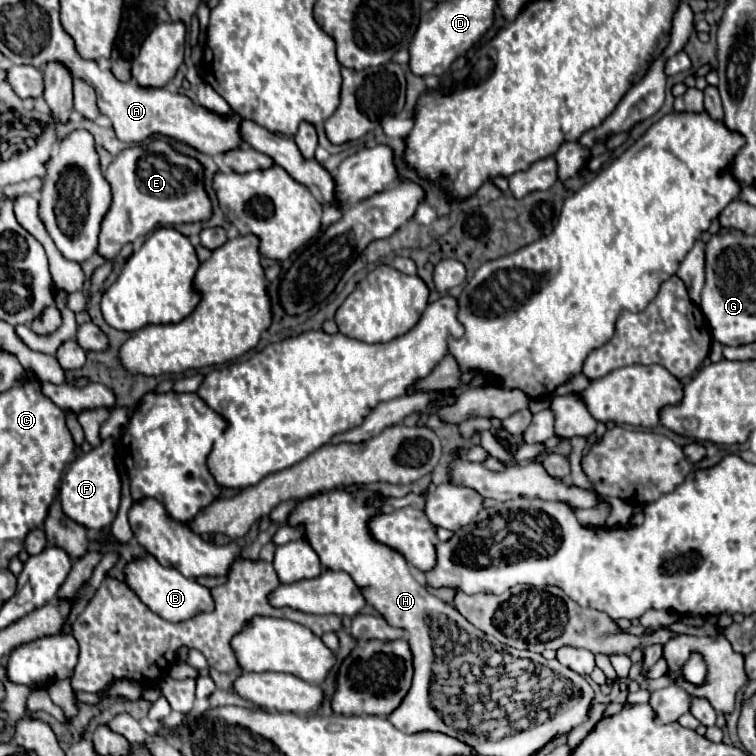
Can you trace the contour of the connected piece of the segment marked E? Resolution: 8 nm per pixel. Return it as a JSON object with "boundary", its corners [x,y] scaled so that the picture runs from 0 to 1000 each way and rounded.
{"boundary":[[[198,185],[177,196],[161,198],[138,228],[148,249],[148,270],[135,291],[130,336],[146,347],[153,344],[161,325],[177,320],[183,312],[193,312],[209,299],[243,296],[275,291],[280,283],[280,270],[267,246],[267,220],[235,204],[217,185]]]}

